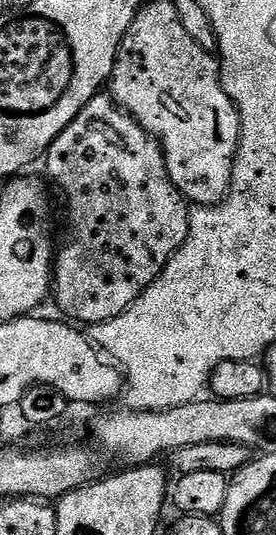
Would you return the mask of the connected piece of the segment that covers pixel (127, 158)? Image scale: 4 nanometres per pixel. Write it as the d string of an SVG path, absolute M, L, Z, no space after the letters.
M110 95L94 96L83 107L81 114L77 114L77 118L73 118L73 122L69 122L65 131L51 143L50 148L45 153L46 160L47 172L51 175L52 182L63 191L63 196L67 199L67 224L71 227L71 233L67 236L67 245L60 252L58 249L53 260L53 300L59 303L60 310L64 312L62 315L76 325L104 324L117 318L125 310L129 310L129 306L133 306L133 302L137 302L139 295L158 278L161 270L165 270L169 258L173 258L173 254L177 254L177 250L189 234L192 209L189 207L188 200L177 190L177 186L173 186L173 178L169 178L169 170L165 166L165 158L163 157L163 147L160 146L159 141L145 131L128 112L118 108Z

